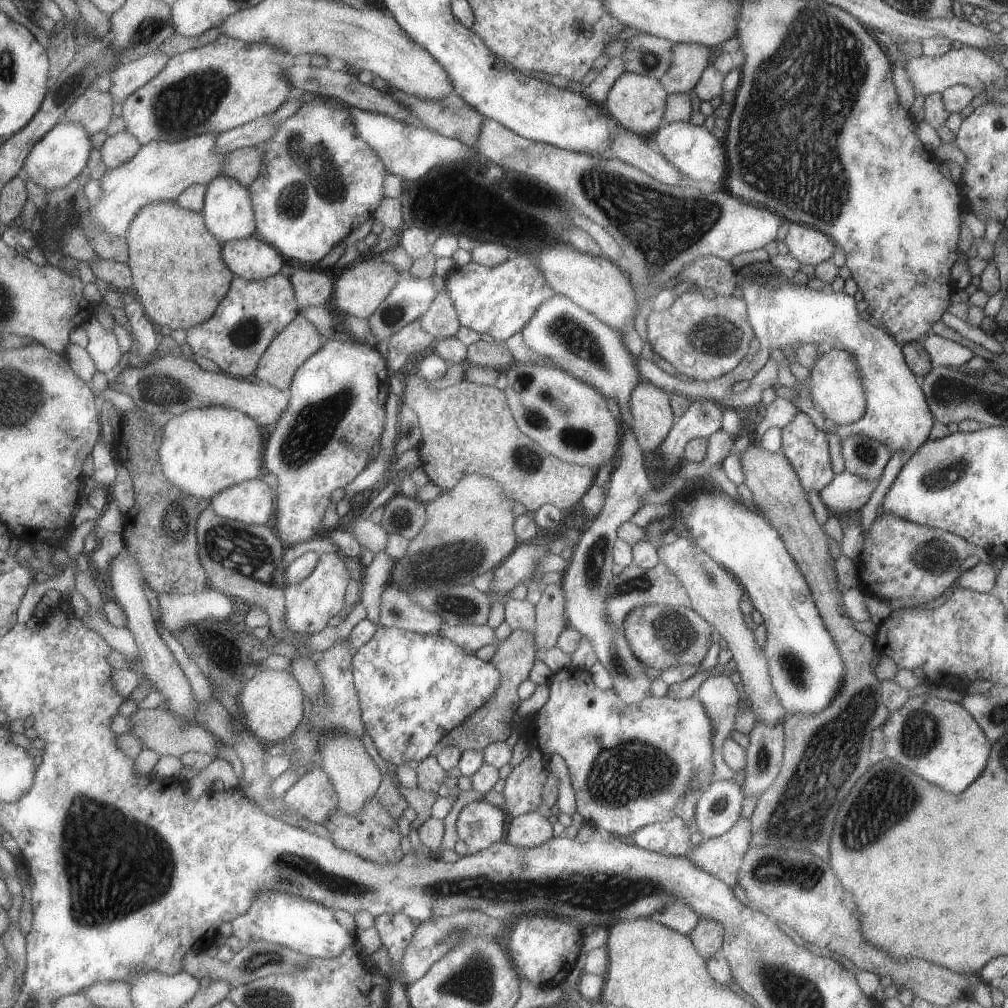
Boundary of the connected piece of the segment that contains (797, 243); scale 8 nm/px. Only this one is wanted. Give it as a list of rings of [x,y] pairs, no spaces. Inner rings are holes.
[[[788,223],[784,242],[788,252],[801,264],[812,266],[821,261],[829,261],[835,247],[826,234],[799,223]]]

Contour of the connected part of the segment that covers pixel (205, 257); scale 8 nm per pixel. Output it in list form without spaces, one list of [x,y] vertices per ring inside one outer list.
[[[175,201],[144,204],[135,213],[123,236],[128,246],[128,261],[132,274],[131,291],[144,308],[155,328],[168,326],[171,330],[207,320],[229,288],[232,272],[221,256],[221,243],[207,230],[202,213],[181,208]]]

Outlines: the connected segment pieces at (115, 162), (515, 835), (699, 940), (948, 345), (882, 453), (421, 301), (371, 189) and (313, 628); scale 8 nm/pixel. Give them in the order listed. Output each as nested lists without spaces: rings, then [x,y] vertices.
[[[120,130],[105,138],[100,148],[100,157],[107,169],[114,169],[135,156],[140,146],[131,133]]]
[[[531,811],[512,818],[507,826],[505,841],[516,847],[531,848],[552,837],[552,824],[539,811]]]
[[[699,917],[688,937],[701,958],[721,953],[724,930],[721,924],[707,917]]]
[[[927,334],[919,342],[927,351],[930,363],[934,367],[936,364],[946,367],[958,367],[967,362],[967,347],[944,339],[937,335]]]
[[[849,435],[841,440],[844,470],[871,483],[877,483],[891,458],[890,450],[863,435]]]
[[[407,274],[400,276],[398,283],[367,318],[368,330],[375,336],[375,342],[379,344],[412,320],[418,319],[436,293],[430,278],[416,279]]]
[[[312,96],[307,99],[293,116],[279,122],[276,133],[269,140],[257,147],[260,148],[260,151],[263,151],[262,164],[255,180],[252,180],[252,183],[247,187],[250,192],[254,214],[255,236],[270,244],[287,260],[297,260],[297,262],[303,262],[303,264],[316,264],[325,254],[329,253],[333,246],[343,241],[351,230],[355,230],[359,224],[372,217],[376,206],[385,198],[383,196],[383,178],[387,176],[388,172],[385,170],[383,163],[380,162],[376,152],[356,133],[348,111],[348,105],[333,97]]]
[[[327,553],[318,555],[313,572],[299,582],[286,586],[284,592],[284,623],[288,631],[302,638],[317,634],[323,630],[328,620],[342,612],[344,608],[343,594],[349,572],[343,563],[341,553]]]

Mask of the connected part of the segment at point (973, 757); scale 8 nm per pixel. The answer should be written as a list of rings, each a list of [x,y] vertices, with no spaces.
[[[929,695],[909,697],[881,726],[885,756],[931,784],[959,794],[981,774],[991,743],[963,705]]]

